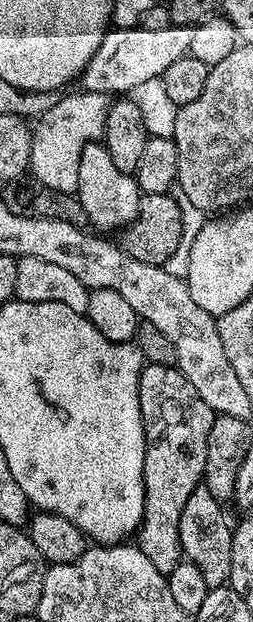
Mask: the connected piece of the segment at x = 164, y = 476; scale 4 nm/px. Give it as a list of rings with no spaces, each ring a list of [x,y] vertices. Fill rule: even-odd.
[[[143,365],[140,372],[140,416],[146,437],[144,456],[144,516],[136,531],[136,545],[164,575],[184,560],[180,544],[180,512],[197,486],[203,485],[208,456],[208,432],[216,417],[200,400],[177,366]]]

